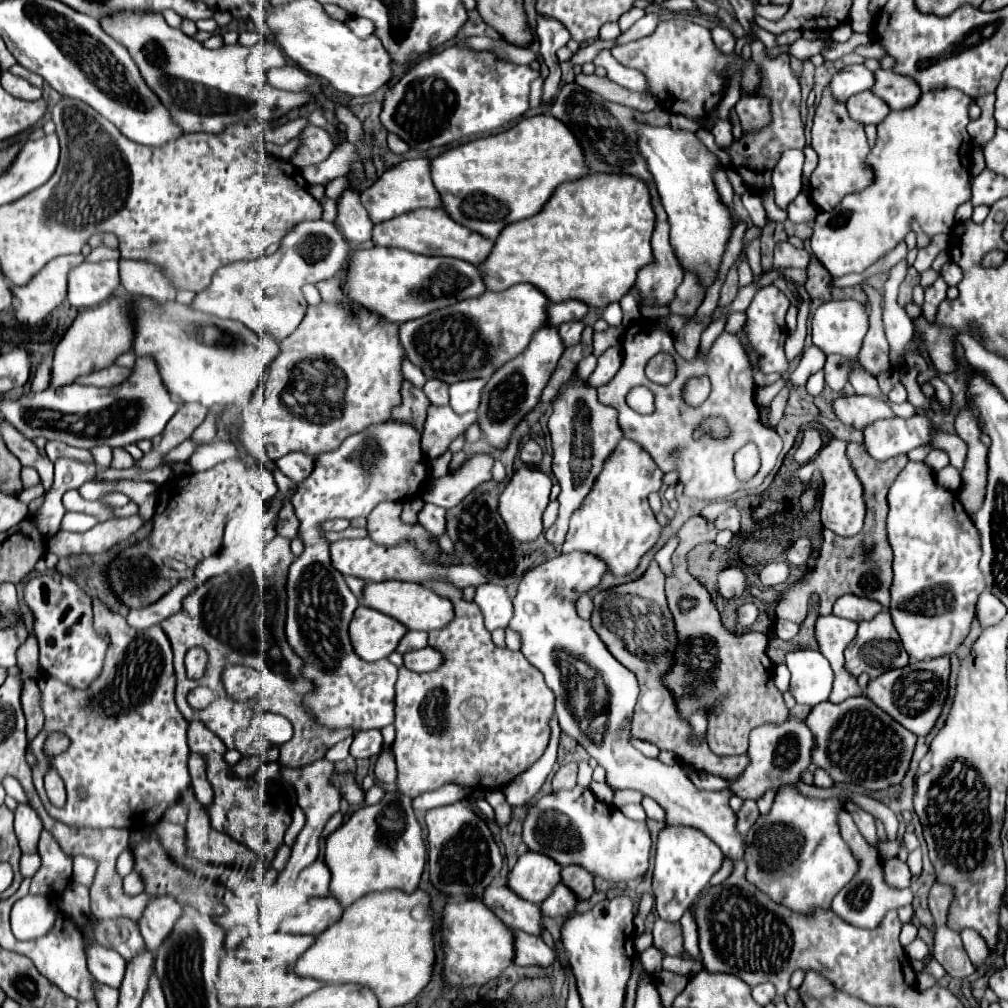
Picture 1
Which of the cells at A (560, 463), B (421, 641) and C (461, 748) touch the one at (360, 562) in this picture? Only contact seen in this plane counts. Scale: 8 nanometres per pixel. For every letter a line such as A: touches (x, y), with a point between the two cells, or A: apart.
A: apart
B: apart
C: touches (442, 579)

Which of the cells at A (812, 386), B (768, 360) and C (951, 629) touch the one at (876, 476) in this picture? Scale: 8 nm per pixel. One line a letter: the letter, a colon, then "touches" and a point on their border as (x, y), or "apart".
A: apart
B: apart
C: touches (898, 474)

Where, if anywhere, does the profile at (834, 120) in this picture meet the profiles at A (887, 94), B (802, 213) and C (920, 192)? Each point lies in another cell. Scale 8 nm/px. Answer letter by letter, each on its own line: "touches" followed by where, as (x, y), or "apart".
A: apart
B: touches (812, 202)
C: touches (855, 189)

